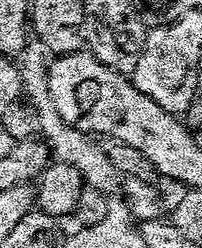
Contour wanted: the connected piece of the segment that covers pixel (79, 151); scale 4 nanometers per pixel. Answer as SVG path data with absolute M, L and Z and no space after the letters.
M29 39L26 47L20 56L19 74L22 80L22 92L26 94L25 101L29 104L32 116L36 118L41 131L41 137L48 143L53 157L62 163L72 164L76 168L85 182L85 185L95 186L98 190L109 191L110 185L116 182L116 173L108 156L104 154L101 145L93 138L80 130L77 126L69 125L60 112L56 109L56 104L52 101L51 89L48 88L49 63L45 46L38 39Z

